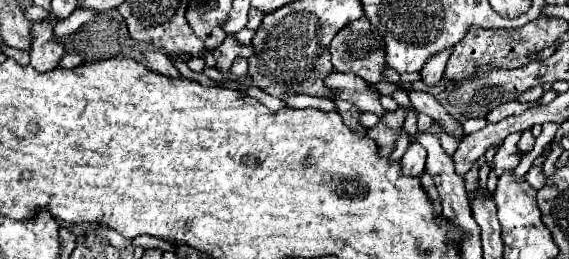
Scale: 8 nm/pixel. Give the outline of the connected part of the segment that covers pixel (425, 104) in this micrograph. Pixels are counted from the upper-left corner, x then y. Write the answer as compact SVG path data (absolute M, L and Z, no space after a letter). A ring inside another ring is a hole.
M406 90L408 92L408 98L410 98L410 104L416 112L422 112L422 114L428 114L430 118L438 120L442 124L442 128L450 134L456 134L456 136L464 136L462 132L462 126L438 104L438 100L428 94L428 92L422 92L422 90Z

